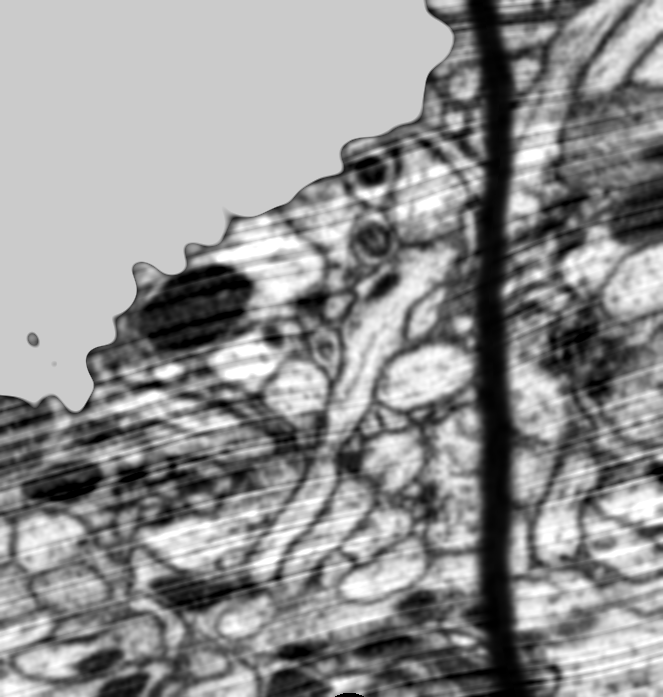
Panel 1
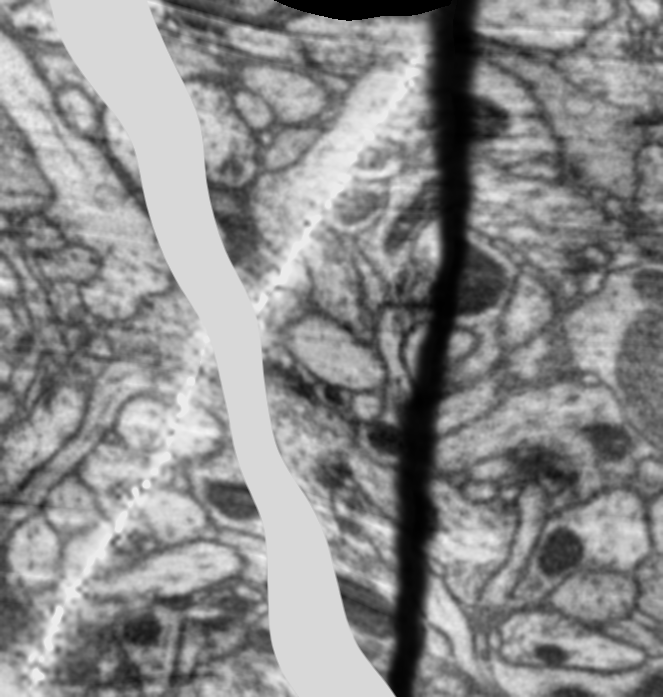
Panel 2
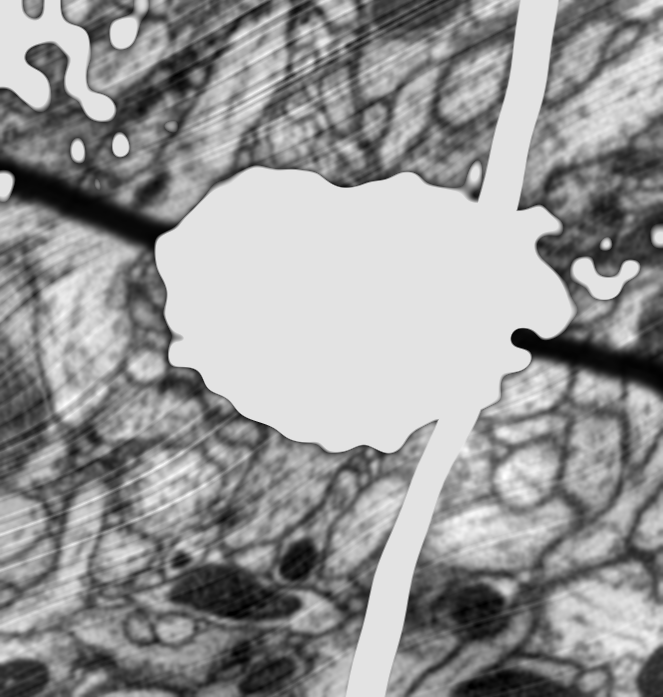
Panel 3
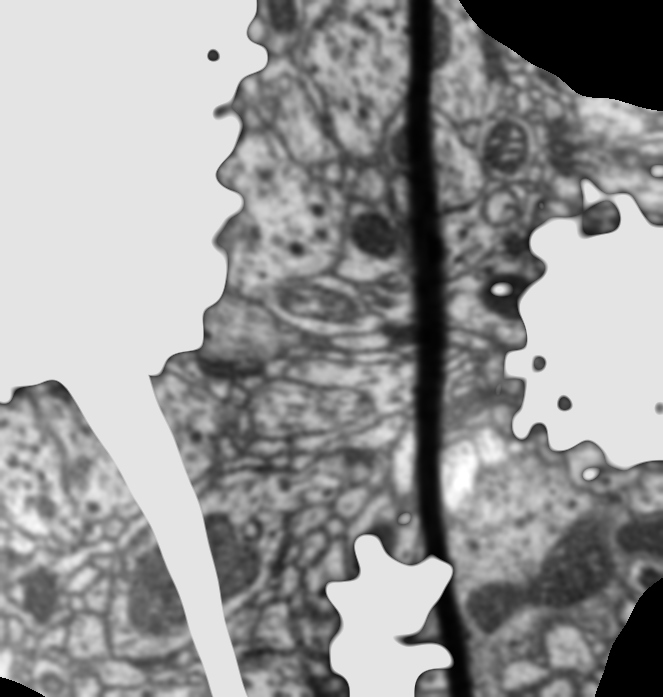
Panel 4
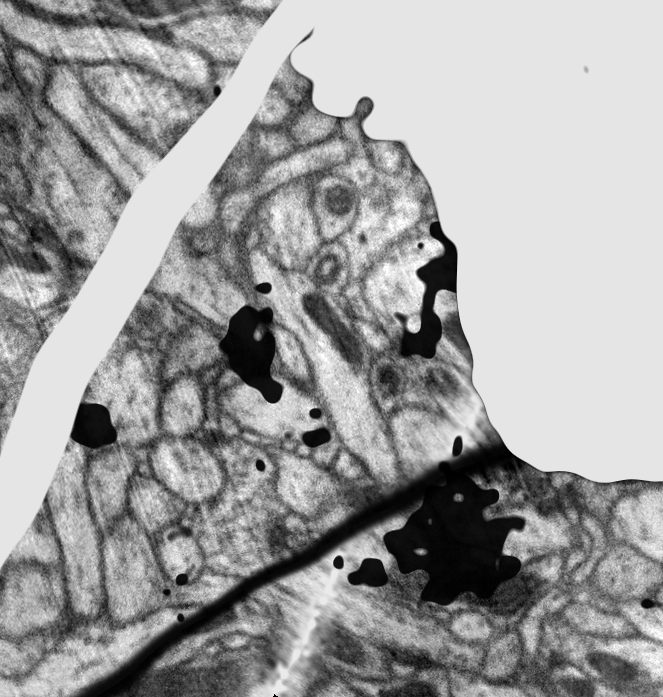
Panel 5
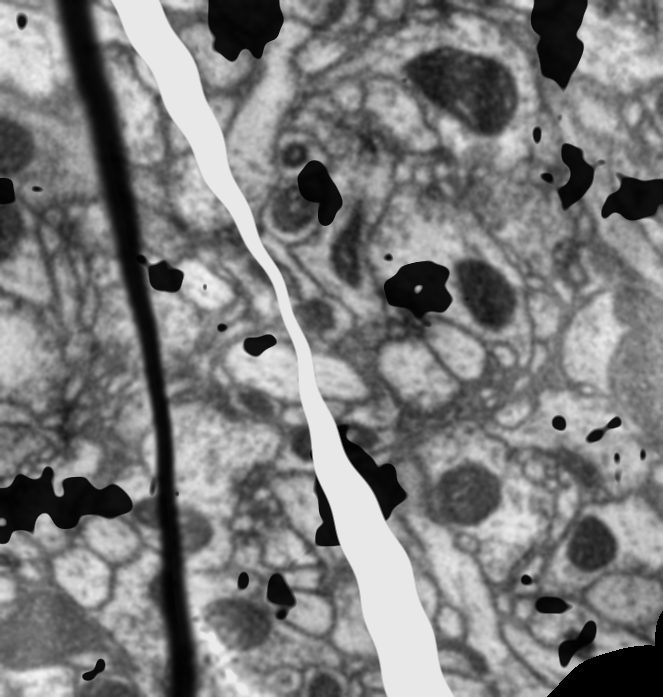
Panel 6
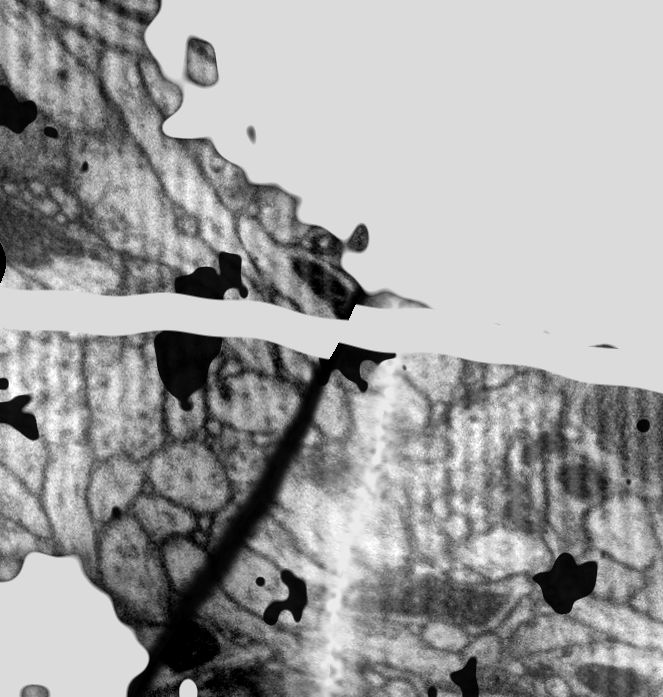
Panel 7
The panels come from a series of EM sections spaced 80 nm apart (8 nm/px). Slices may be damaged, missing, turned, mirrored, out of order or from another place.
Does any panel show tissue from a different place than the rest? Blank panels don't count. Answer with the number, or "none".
4

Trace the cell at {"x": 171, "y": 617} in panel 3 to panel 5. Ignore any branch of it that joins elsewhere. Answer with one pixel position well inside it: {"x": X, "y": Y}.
{"x": 474, "y": 628}

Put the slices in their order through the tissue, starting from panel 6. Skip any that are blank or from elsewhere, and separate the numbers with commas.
6, 2, 1, 5, 7, 3

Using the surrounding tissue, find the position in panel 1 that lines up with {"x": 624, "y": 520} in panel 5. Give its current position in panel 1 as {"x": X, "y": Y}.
{"x": 67, "y": 534}

